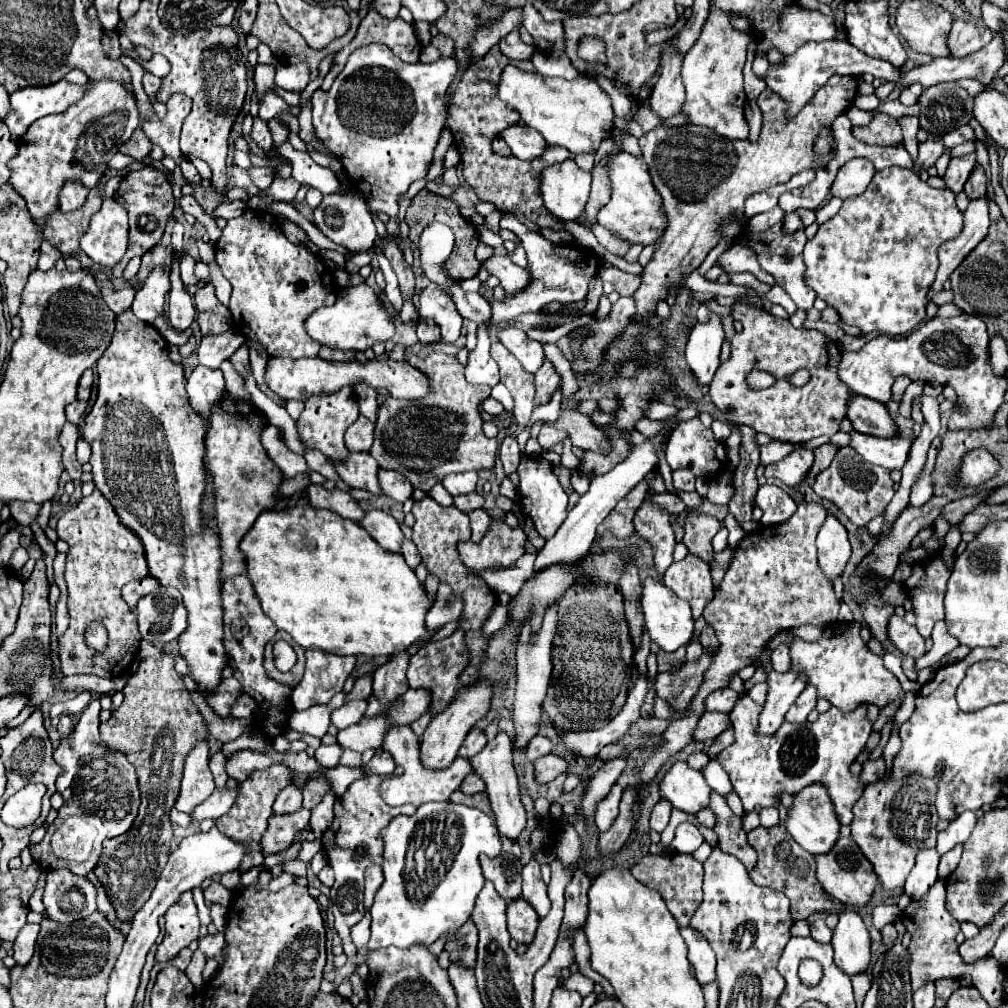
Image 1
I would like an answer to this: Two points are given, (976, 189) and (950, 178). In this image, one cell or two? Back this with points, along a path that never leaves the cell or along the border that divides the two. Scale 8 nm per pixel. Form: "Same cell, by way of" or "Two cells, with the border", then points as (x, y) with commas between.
Two cells, with the border (963, 191), (965, 182), (967, 182), (969, 176), (975, 171), (975, 168), (978, 166)

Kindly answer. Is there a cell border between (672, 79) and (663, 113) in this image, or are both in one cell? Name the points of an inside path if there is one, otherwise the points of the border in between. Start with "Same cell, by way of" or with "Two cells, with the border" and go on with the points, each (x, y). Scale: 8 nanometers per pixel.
Same cell, by way of (665, 96)

